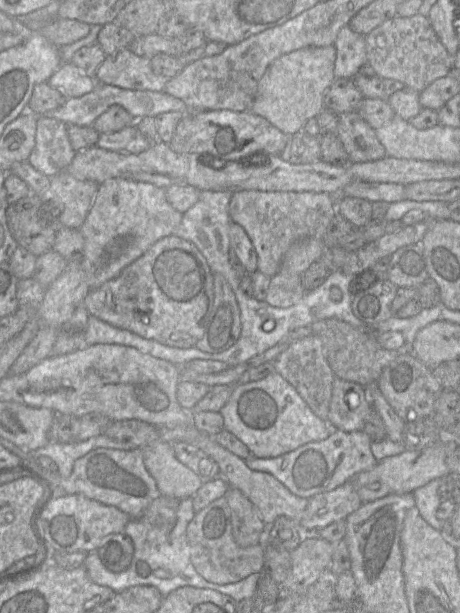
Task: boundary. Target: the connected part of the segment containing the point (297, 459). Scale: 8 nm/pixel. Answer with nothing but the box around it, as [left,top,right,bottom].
[245,429,378,499]

